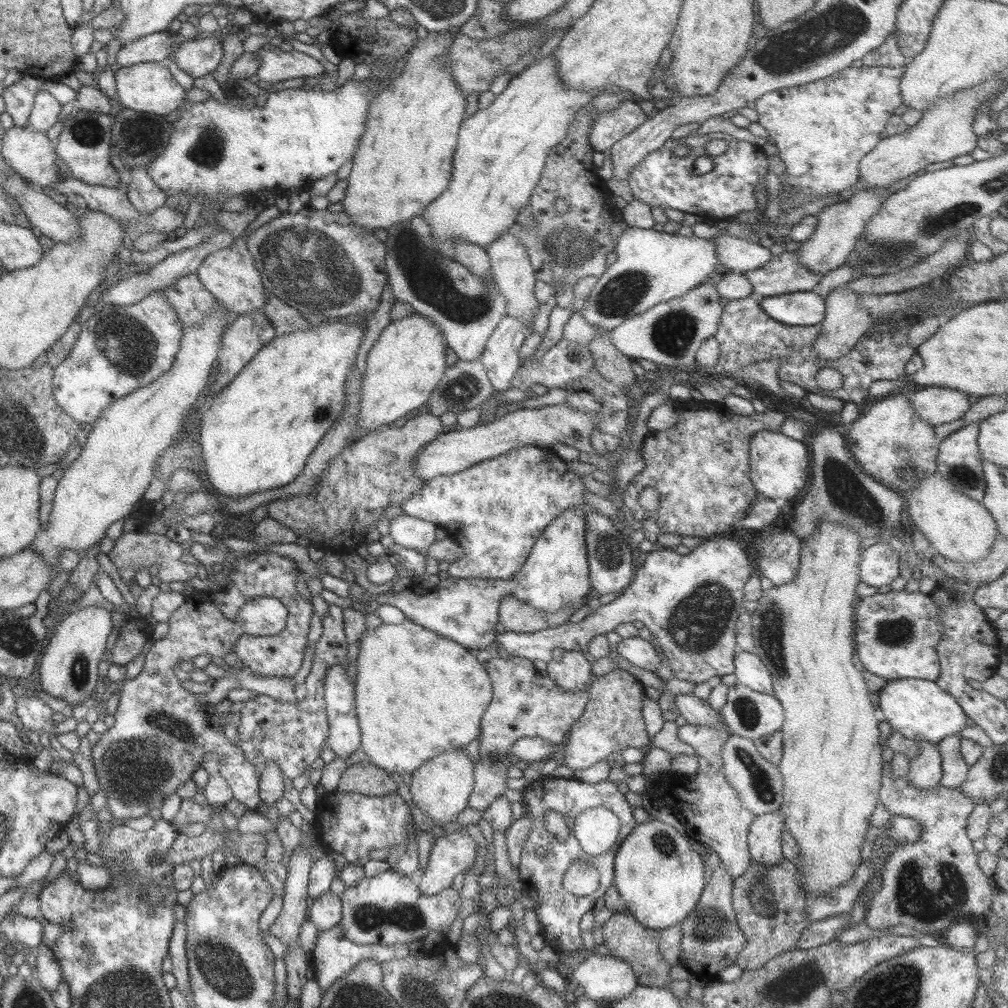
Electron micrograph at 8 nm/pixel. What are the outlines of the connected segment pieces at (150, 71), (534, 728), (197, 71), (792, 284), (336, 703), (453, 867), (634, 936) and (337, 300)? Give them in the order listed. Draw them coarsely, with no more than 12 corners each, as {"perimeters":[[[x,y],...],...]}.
{"perimeters":[[[160,62],[114,68],[117,100],[163,117],[186,91]],[[472,653],[491,700],[479,721],[467,808],[508,788],[525,737],[562,743],[588,694],[529,659]],[[217,35],[180,42],[171,60],[191,79],[223,57]],[[795,251],[772,256],[743,276],[750,296],[816,291],[819,276]],[[344,666],[327,668],[323,700],[335,757],[358,751],[354,683]],[[465,828],[435,836],[415,880],[419,894],[450,886],[473,865],[476,844]],[[629,912],[601,927],[611,957],[626,962],[636,984],[688,999],[687,981],[666,980],[670,966],[658,931]],[[306,205],[244,239],[263,288],[313,322],[371,315],[385,246]]]}

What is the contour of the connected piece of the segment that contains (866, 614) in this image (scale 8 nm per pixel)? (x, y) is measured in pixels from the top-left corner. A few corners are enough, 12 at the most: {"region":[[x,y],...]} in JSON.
{"region":[[930,594],[857,599],[853,647],[886,681],[934,681]]}

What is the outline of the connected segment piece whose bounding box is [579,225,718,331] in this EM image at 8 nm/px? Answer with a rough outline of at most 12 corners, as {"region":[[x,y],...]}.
{"region":[[625,226],[579,310],[606,331],[715,271],[711,239]]}

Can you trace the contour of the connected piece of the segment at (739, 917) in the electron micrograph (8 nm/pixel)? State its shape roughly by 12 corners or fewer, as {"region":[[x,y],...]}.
{"region":[[781,859],[732,880],[745,937],[733,962],[755,970],[796,948],[805,891]]}

